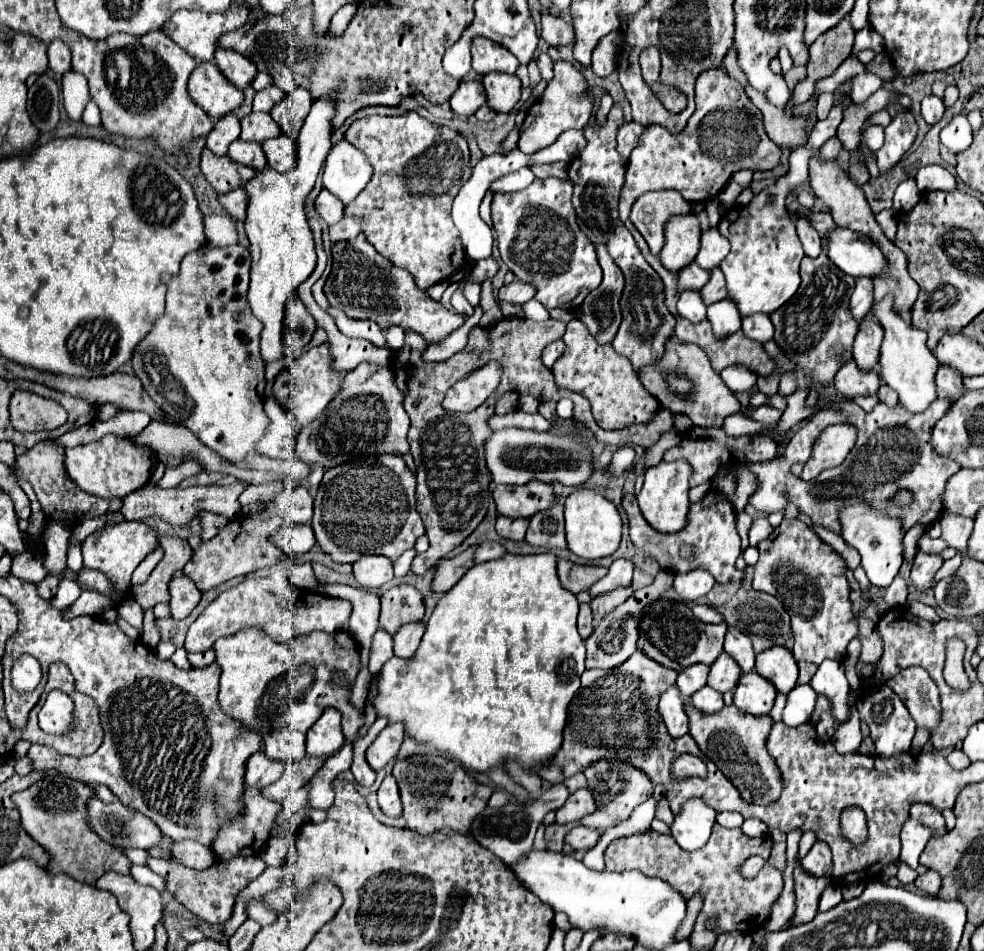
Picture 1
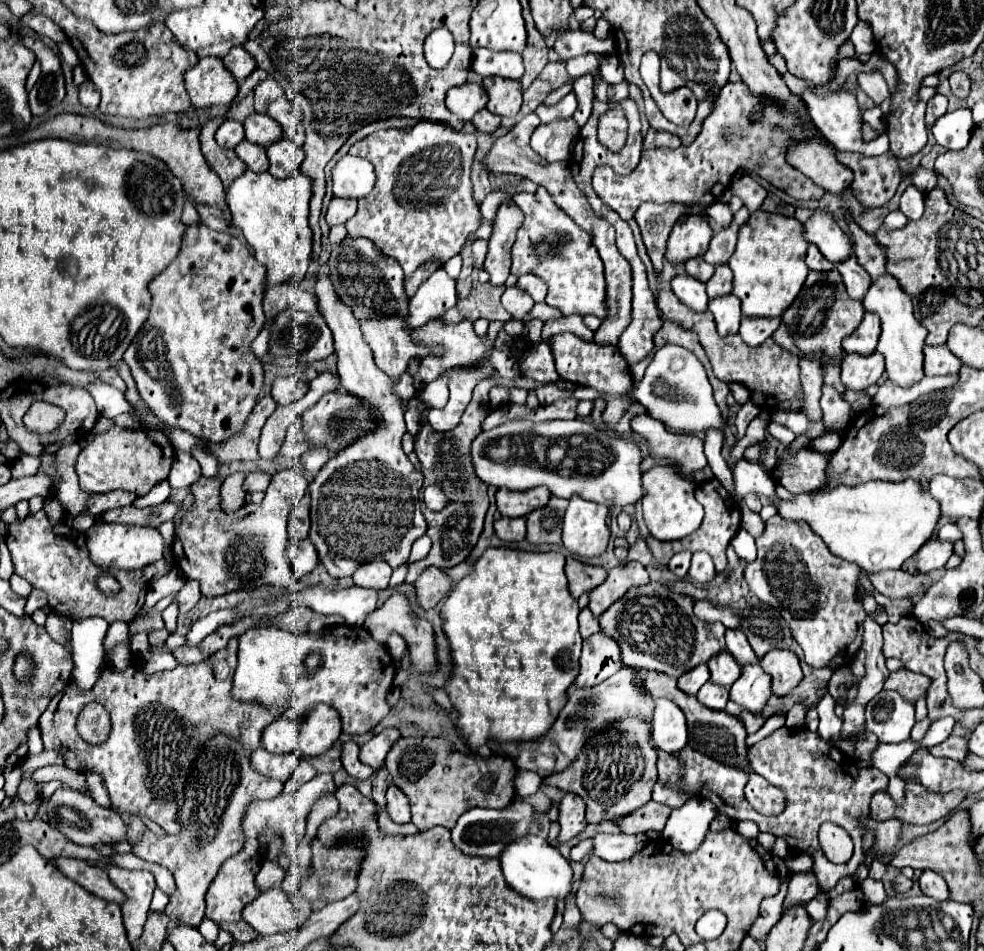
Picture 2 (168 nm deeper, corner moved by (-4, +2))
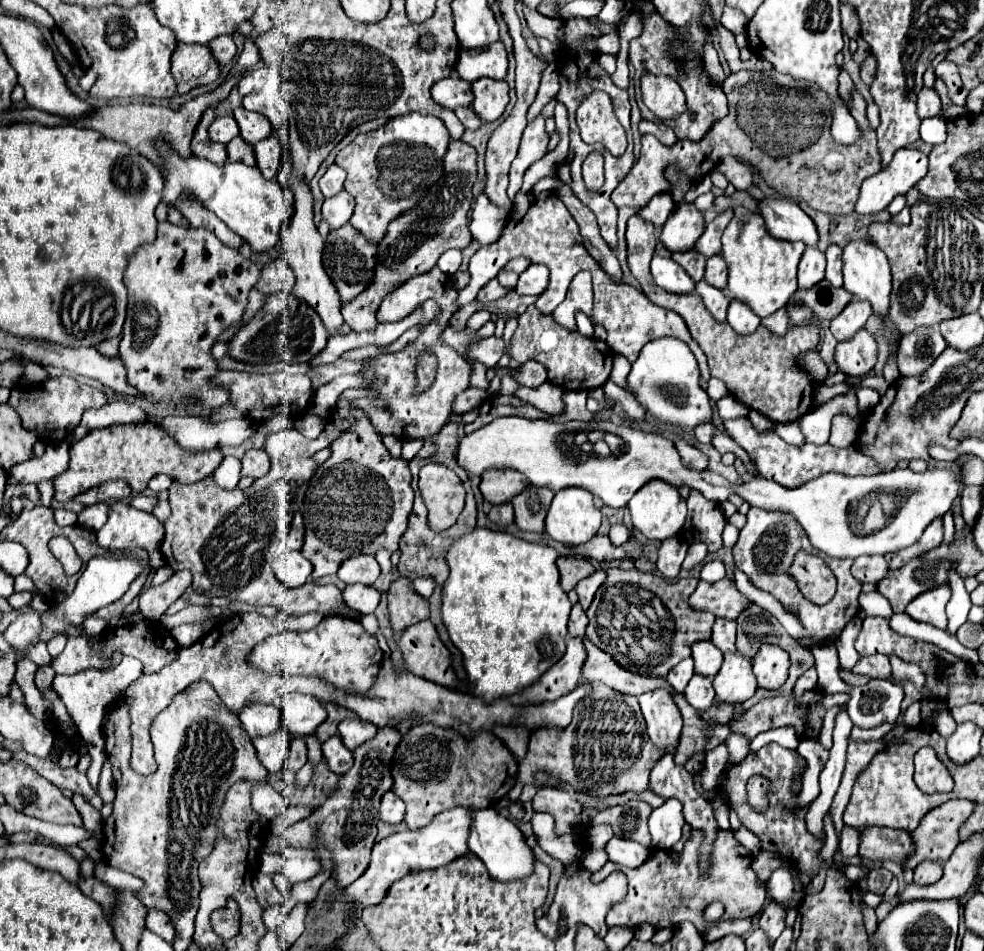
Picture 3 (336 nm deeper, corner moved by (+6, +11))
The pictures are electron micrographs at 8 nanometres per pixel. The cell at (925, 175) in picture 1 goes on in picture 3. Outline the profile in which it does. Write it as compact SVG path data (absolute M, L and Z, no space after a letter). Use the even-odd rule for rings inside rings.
M899 149L891 165L871 175L861 185L855 213L873 215L883 211L897 195L905 195L927 173L927 155L915 149Z

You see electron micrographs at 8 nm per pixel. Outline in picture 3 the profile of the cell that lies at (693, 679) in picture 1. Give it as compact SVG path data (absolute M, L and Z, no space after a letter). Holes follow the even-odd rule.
M689 657L689 659L683 659L681 663L677 663L675 667L671 667L671 671L667 675L667 681L671 683L671 687L677 693L683 693L691 677L693 677L693 661Z

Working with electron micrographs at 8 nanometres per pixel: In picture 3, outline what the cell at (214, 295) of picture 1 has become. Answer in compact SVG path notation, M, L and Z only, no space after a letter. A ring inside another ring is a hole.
M169 221L159 223L157 239L151 245L141 245L129 259L129 267L125 271L129 303L119 355L127 367L129 383L143 391L157 407L181 409L181 397L195 395L199 397L199 405L187 409L193 413L213 415L217 407L227 403L227 391L209 383L209 377L217 373L217 361L211 359L211 347L229 323L241 321L247 307L247 295L257 279L259 267L239 251L231 251L231 247L223 245L209 231L177 227Z

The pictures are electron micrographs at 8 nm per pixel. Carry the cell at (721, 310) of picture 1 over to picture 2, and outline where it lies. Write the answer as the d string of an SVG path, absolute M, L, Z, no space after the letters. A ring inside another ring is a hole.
M727 294L721 298L711 298L709 310L715 316L717 332L721 336L737 334L739 322L741 322L741 300L739 298L735 298L733 294Z

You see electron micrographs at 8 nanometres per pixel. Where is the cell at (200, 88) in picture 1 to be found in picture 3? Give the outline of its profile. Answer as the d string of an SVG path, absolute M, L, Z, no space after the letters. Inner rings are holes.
M179 43L171 55L171 73L177 81L177 93L187 93L199 85L213 83L219 77L219 65L207 45Z

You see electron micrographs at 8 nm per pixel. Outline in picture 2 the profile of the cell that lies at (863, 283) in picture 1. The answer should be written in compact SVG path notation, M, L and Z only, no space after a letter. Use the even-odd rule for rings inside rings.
M849 258L841 264L837 264L837 270L843 276L843 282L847 286L847 294L853 300L861 302L861 298L865 298L865 292L869 290L869 284L871 284L867 270L857 262L857 258Z

